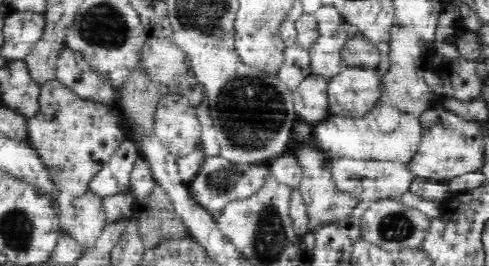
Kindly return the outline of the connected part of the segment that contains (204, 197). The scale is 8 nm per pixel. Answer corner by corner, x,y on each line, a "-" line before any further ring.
220,155
216,157
206,157
201,171
196,175
196,178
189,184
189,193
191,198
196,201
203,210
210,213
214,211
222,211
226,204
233,201
243,200
254,195
260,190
269,174
267,164
234,164

